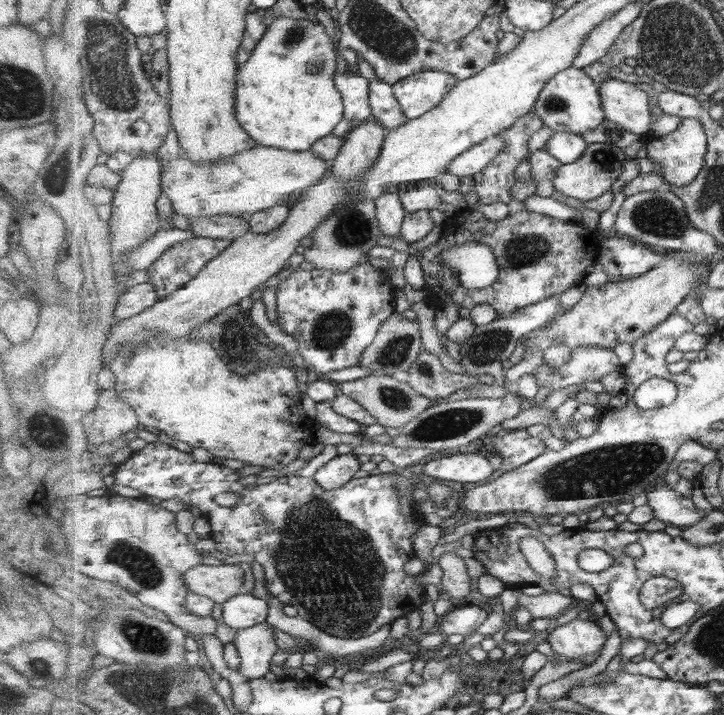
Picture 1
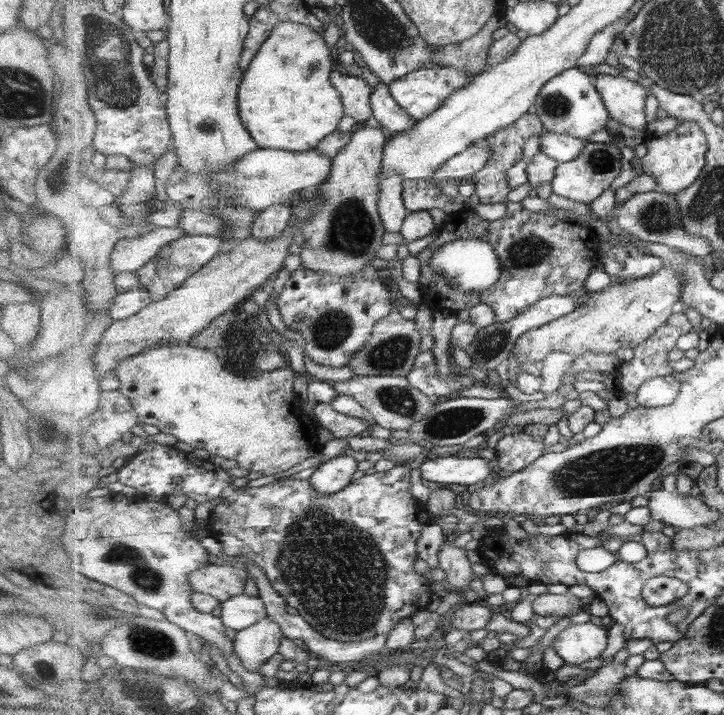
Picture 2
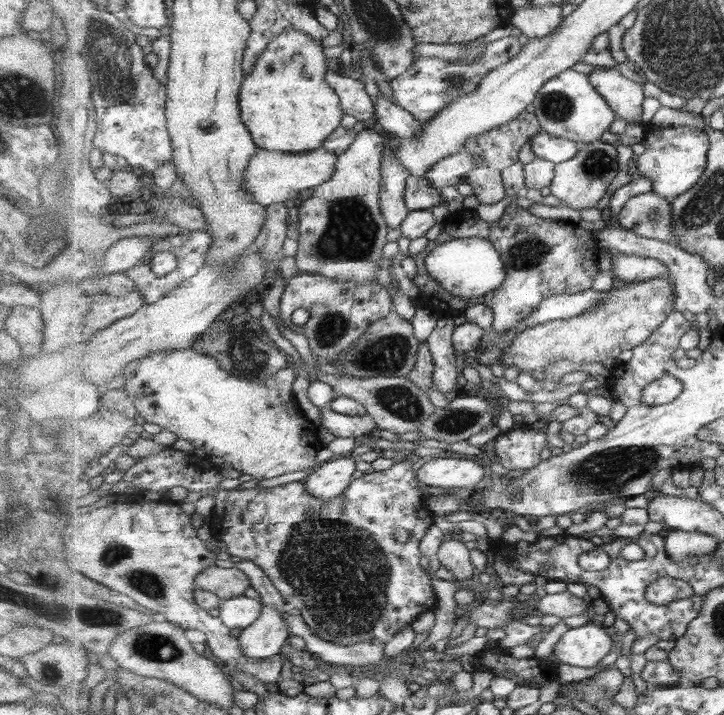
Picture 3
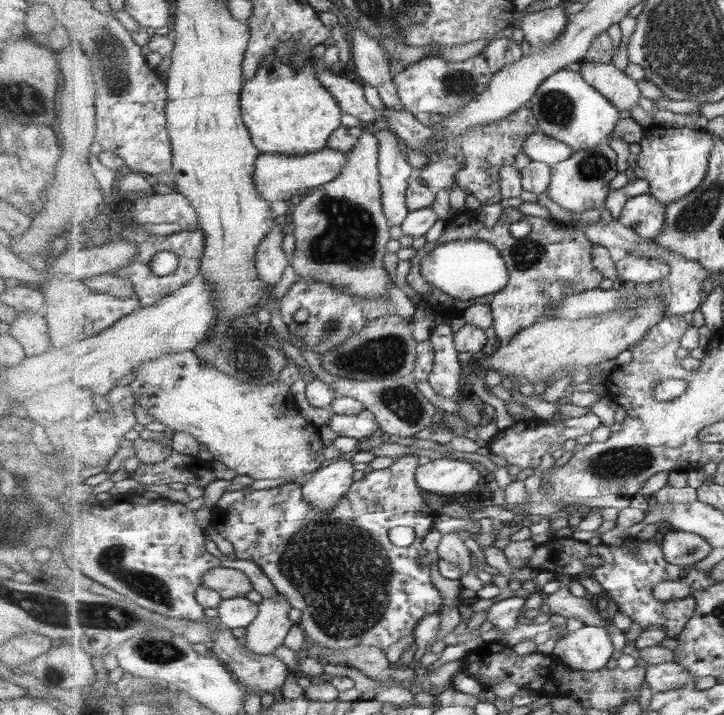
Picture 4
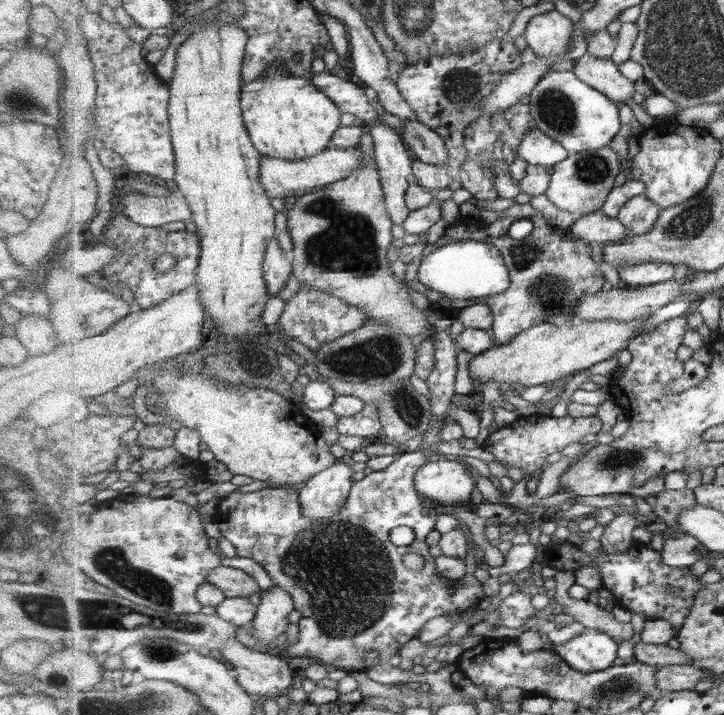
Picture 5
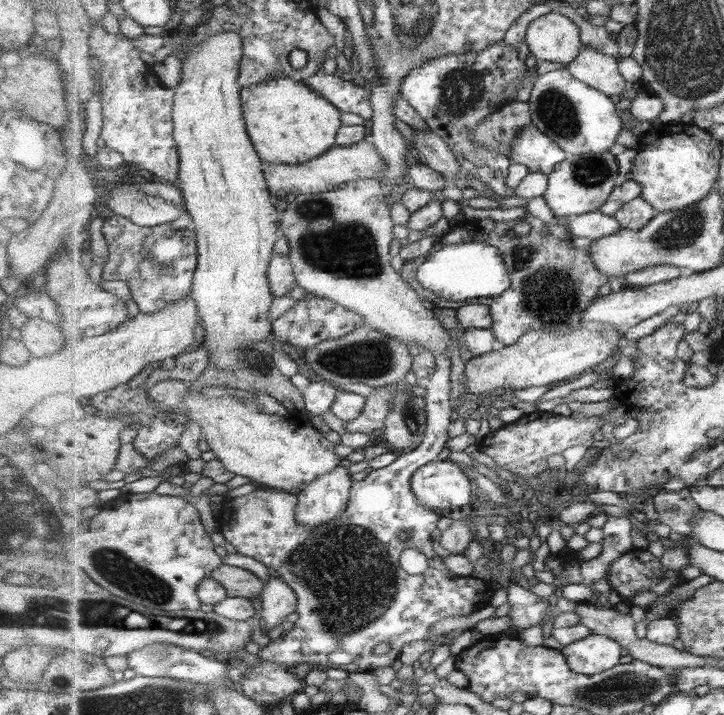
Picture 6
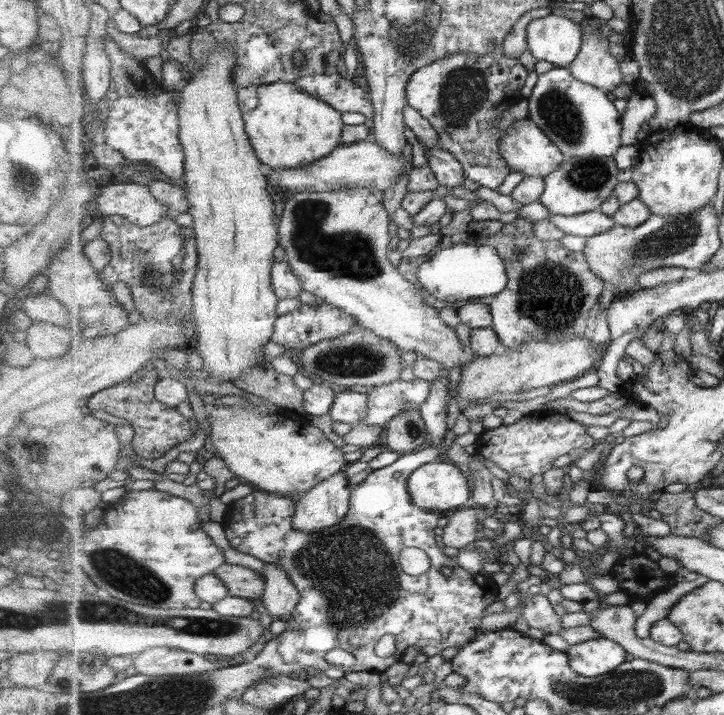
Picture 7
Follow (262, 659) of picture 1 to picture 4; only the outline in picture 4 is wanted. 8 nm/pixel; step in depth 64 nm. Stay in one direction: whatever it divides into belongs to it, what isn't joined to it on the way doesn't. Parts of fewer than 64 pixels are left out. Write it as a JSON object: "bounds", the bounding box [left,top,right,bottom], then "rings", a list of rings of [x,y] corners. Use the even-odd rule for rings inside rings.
{"bounds":[243,593,294,655],"rings":[[[279,593],[276,597],[263,598],[257,618],[246,628],[243,644],[257,654],[272,655],[281,644],[287,644],[289,630],[294,623],[289,620],[292,604]]]}

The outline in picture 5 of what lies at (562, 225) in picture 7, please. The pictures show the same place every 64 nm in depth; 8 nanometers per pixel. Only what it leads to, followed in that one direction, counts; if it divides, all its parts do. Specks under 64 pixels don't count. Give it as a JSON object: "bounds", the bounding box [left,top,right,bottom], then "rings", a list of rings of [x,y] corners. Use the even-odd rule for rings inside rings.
{"bounds":[571,212,630,244],"rings":[[[603,212],[592,213],[581,216],[579,220],[571,227],[572,235],[583,240],[597,242],[598,244],[614,243],[622,241],[628,237],[630,232],[625,228],[625,225],[618,218],[611,218]]]}

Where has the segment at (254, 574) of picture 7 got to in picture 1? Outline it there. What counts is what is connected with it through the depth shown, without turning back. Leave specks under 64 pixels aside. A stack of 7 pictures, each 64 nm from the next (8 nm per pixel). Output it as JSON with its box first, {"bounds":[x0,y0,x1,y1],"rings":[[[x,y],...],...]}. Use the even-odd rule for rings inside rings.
{"bounds":[186,564,245,605],"rings":[[[201,564],[186,572],[186,583],[191,591],[208,596],[222,605],[244,592],[245,572],[234,564]]]}

